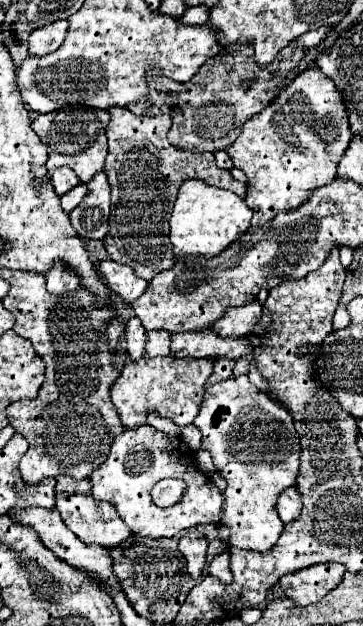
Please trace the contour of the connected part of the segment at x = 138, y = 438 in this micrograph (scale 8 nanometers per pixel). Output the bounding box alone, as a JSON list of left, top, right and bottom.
[91,424,225,538]

